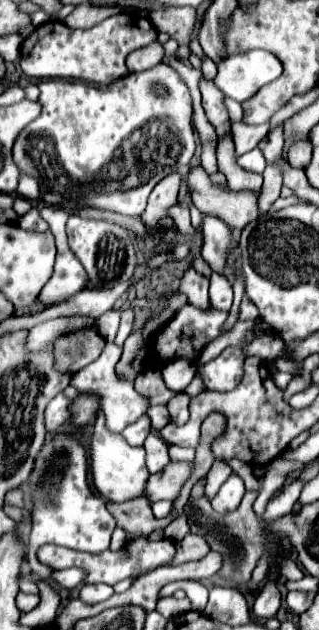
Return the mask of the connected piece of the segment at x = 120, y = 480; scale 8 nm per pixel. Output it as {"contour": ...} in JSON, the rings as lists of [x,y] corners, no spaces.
{"contour":[[[99,410],[94,423],[94,435],[92,435],[92,445],[90,445],[90,467],[92,467],[96,489],[108,501],[126,503],[144,495],[144,489],[150,477],[150,471],[146,467],[146,451],[144,447],[130,447],[128,443],[124,443],[122,435],[110,433],[106,429],[102,410]]]}

